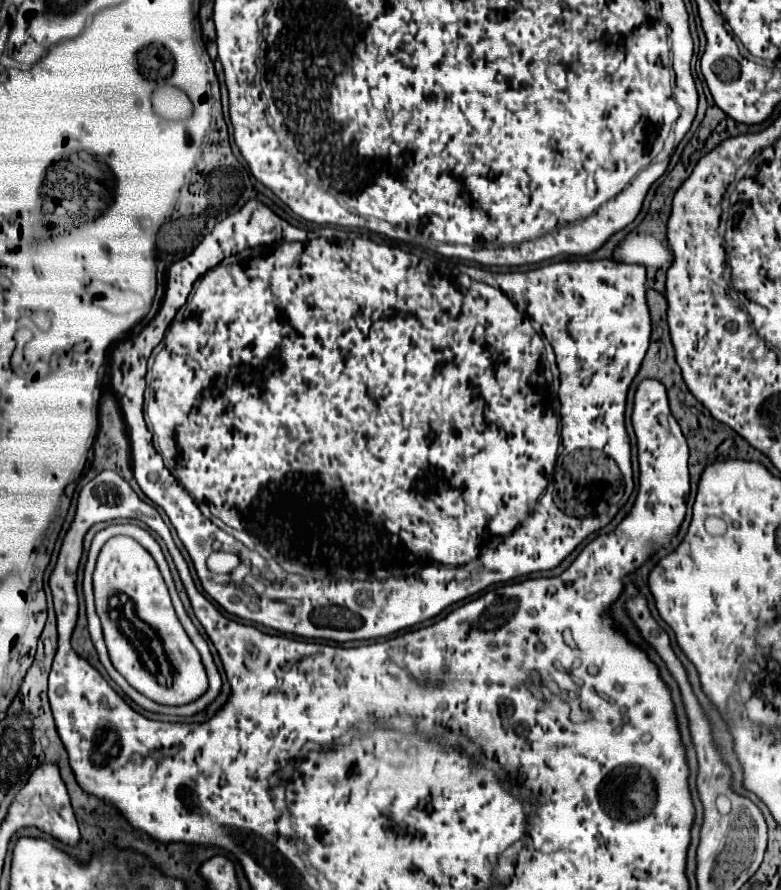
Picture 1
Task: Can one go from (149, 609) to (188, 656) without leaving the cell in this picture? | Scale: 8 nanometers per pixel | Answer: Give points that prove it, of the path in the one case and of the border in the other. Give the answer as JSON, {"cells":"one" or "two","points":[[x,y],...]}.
{"cells":"one","points":[[182,644]]}

